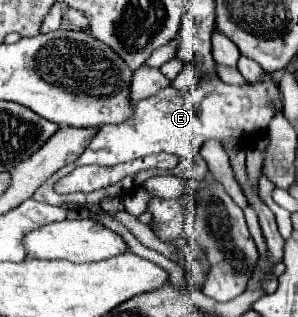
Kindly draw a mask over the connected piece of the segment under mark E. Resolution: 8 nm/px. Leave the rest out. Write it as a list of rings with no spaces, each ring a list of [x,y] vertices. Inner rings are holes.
[[[266,75],[264,81],[258,85],[244,85],[244,87],[232,87],[232,85],[222,83],[220,79],[202,81],[202,83],[198,81],[196,89],[190,93],[184,93],[184,95],[186,97],[182,97],[182,93],[176,93],[174,87],[168,87],[168,89],[162,89],[154,97],[148,97],[148,99],[136,103],[134,115],[130,117],[130,121],[124,121],[120,125],[104,125],[100,129],[100,133],[92,137],[90,145],[78,157],[78,161],[58,169],[40,189],[36,189],[32,199],[48,203],[48,205],[76,203],[76,195],[62,197],[58,193],[54,193],[54,189],[52,189],[56,179],[68,175],[74,167],[88,165],[88,163],[98,163],[98,165],[108,167],[108,165],[126,163],[126,161],[132,161],[138,157],[146,157],[152,153],[164,153],[164,151],[168,151],[180,159],[178,165],[170,171],[170,175],[182,177],[184,181],[190,181],[190,179],[200,181],[208,171],[206,161],[200,155],[200,147],[206,139],[224,141],[234,135],[236,137],[240,137],[240,135],[254,137],[258,131],[268,127],[268,123],[276,115],[278,103],[280,103],[278,87],[272,81],[272,75]]]

